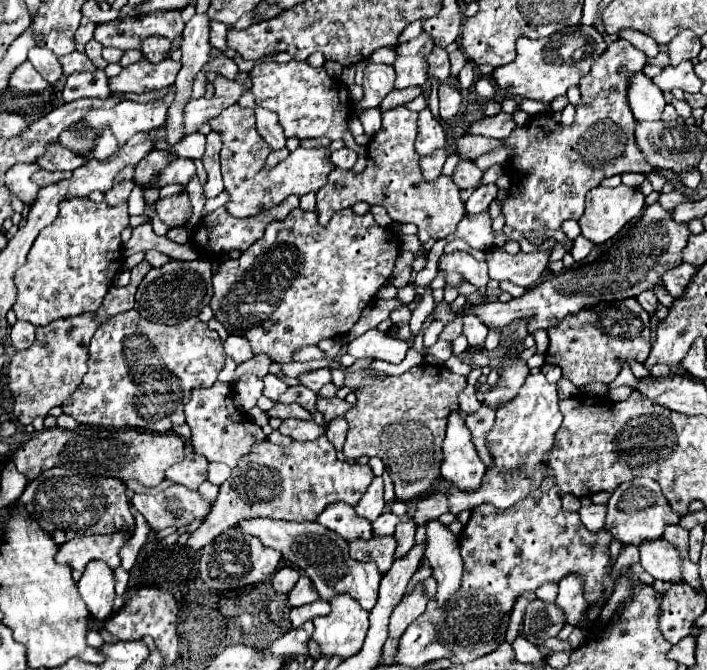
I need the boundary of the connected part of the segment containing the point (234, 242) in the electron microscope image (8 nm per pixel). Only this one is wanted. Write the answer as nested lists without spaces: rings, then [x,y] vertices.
[[[288,196],[282,204],[270,208],[268,212],[262,212],[262,214],[256,214],[256,216],[248,216],[248,218],[234,218],[222,206],[222,208],[218,208],[212,214],[208,214],[208,216],[202,218],[200,228],[194,234],[194,244],[198,246],[202,258],[210,258],[210,256],[216,258],[220,252],[230,252],[230,250],[240,250],[242,252],[242,250],[250,248],[250,244],[254,244],[256,240],[260,240],[260,236],[262,236],[262,232],[264,232],[264,228],[266,228],[268,222],[286,218],[290,214],[290,210],[294,210],[294,208],[298,208],[298,196]]]

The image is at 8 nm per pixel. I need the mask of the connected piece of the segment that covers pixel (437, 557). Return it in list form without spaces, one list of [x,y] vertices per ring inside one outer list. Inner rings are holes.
[[[430,520],[426,524],[426,562],[432,568],[432,576],[438,582],[436,600],[444,604],[460,588],[462,556],[458,536],[454,536],[442,522]]]

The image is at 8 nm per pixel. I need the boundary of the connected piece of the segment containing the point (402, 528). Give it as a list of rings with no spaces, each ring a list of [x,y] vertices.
[[[406,522],[406,524],[398,524],[396,532],[394,532],[394,538],[398,542],[398,548],[396,548],[396,558],[400,556],[406,556],[406,552],[410,552],[410,548],[414,546],[414,534],[416,534],[416,526],[414,522]]]

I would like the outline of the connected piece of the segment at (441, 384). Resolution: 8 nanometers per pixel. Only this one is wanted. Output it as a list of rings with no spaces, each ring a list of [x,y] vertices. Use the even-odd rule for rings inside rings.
[[[314,360],[306,364],[290,362],[284,364],[282,370],[290,378],[300,378],[312,368],[328,366],[334,366],[345,373],[346,386],[358,388],[358,402],[344,416],[350,424],[348,438],[344,444],[344,456],[348,460],[358,456],[382,458],[386,472],[394,482],[396,498],[402,502],[410,502],[416,496],[424,494],[440,478],[446,420],[450,412],[458,410],[458,392],[466,386],[466,378],[450,372],[446,366],[432,364],[420,364],[410,368],[402,376],[388,376],[382,380],[370,376],[370,370],[349,373],[348,368],[333,360]]]

